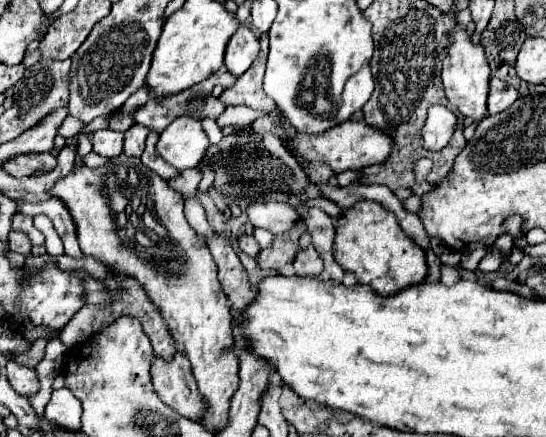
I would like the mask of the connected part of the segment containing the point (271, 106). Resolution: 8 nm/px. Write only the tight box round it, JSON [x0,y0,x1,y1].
[219,34,275,116]

